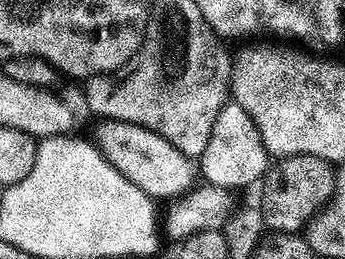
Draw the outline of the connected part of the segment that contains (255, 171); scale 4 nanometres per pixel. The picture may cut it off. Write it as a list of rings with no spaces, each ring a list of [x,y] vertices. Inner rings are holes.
[[[227,102],[220,114],[216,114],[208,146],[204,146],[204,154],[200,158],[201,179],[208,184],[239,190],[238,188],[246,188],[249,184],[257,185],[266,175],[267,167],[268,153],[260,138],[260,130],[256,130],[256,122],[248,118],[241,106]]]

